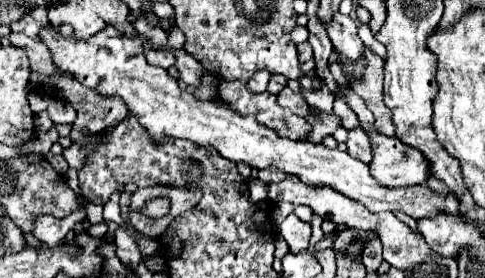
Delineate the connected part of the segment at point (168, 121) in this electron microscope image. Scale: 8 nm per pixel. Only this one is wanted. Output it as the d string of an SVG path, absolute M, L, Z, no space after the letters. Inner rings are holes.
M105 26L105 30L99 30L93 38L83 40L77 36L63 36L57 28L47 28L41 30L39 38L49 48L51 60L59 70L75 76L83 86L97 90L105 98L121 98L129 114L135 116L141 126L145 126L153 142L161 142L163 138L185 138L199 146L213 146L229 162L243 162L257 170L277 168L285 174L295 174L307 186L329 186L339 194L365 204L373 214L387 210L403 212L411 218L423 218L447 212L463 218L459 214L459 200L455 194L435 196L427 186L383 188L371 178L369 166L351 158L347 152L337 148L331 150L323 144L279 138L271 128L259 124L255 116L241 116L237 110L221 102L197 100L191 92L183 90L165 68L147 64L143 40L137 34L125 36L115 26Z

